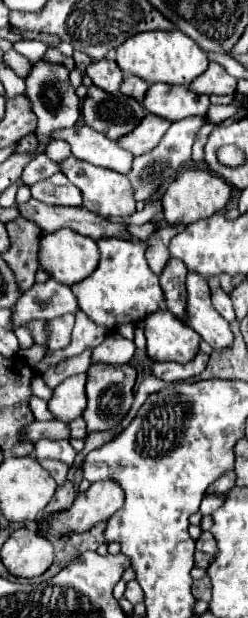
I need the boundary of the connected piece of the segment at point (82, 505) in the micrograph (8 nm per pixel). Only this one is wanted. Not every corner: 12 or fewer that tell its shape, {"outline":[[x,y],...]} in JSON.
{"outline":[[112,480],[94,482],[64,512],[38,516],[38,534],[82,534],[124,504]]}

